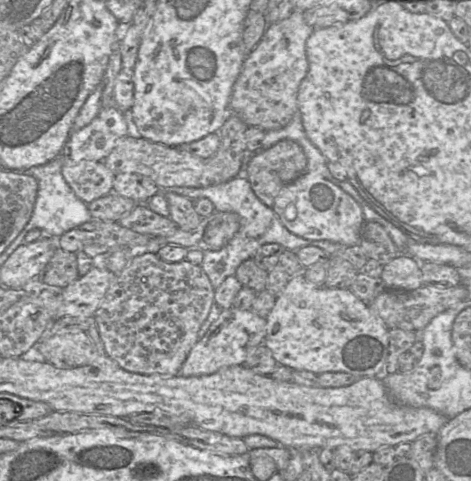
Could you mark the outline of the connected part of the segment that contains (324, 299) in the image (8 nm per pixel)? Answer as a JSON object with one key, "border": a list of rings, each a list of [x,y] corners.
{"border":[[[303,272],[290,277],[282,293],[276,297],[275,306],[266,317],[266,336],[264,345],[268,347],[278,365],[290,367],[293,370],[306,370],[317,375],[325,372],[344,372],[359,377],[381,377],[389,353],[389,329],[369,307],[348,288],[327,288],[326,286],[313,286],[304,277]]]}

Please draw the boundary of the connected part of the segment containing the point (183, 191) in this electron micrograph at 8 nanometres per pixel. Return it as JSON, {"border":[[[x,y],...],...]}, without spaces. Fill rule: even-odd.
{"border":[[[235,177],[227,182],[223,182],[216,185],[211,185],[203,188],[194,187],[180,187],[171,186],[163,187],[165,192],[173,192],[193,201],[198,198],[209,199],[218,212],[233,212],[239,216],[240,228],[234,237],[220,250],[203,251],[203,261],[201,267],[207,274],[213,288],[216,290],[225,280],[226,277],[234,275],[238,266],[245,260],[253,258],[255,252],[264,244],[267,243],[278,243],[283,246],[286,250],[297,251],[299,248],[304,246],[317,246],[322,250],[329,253],[331,256],[340,255],[340,252],[346,246],[331,242],[327,240],[308,240],[299,237],[291,233],[280,221],[277,214],[273,211],[272,207],[266,206],[259,198],[255,195],[251,188],[251,185],[247,178]],[[217,264],[223,264],[223,269],[219,272],[216,269]]]}

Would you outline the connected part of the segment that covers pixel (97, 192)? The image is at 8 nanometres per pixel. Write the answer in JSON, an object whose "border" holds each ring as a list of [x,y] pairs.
{"border":[[[64,157],[62,175],[76,196],[86,204],[113,192],[115,173],[104,162],[74,162]]]}

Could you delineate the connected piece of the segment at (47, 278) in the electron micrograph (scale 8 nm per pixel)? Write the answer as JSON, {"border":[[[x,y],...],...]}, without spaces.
{"border":[[[57,248],[40,279],[47,285],[65,288],[79,277],[76,253]]]}

